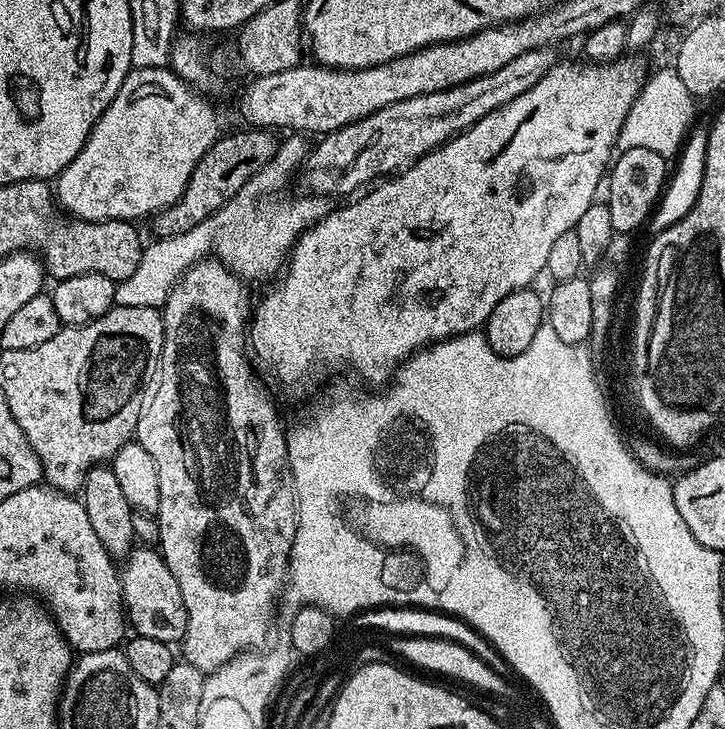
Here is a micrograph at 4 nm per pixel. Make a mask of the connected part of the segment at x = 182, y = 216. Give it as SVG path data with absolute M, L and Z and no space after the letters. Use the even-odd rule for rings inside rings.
M249 127L248 132L236 132L233 136L228 134L221 135L220 139L202 154L198 166L194 166L194 174L178 202L166 210L155 213L151 221L152 228L156 231L157 237L173 236L174 234L186 234L186 230L194 230L198 222L206 222L219 208L238 194L258 170L264 166L276 153L278 147L278 136L275 131L265 130L262 128ZM156 220L156 221L155 221Z

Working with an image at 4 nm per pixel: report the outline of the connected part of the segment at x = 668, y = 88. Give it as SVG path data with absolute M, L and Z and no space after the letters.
M675 67L660 68L653 76L651 73L645 79L644 89L638 94L634 106L630 106L630 114L626 114L626 122L620 131L619 147L621 149L641 148L642 150L654 150L654 154L659 156L665 158L675 157L681 151L682 145L685 143L686 137L694 124L692 115L695 114L696 108L692 104L695 104L694 97L690 94L690 90L686 90L682 78L678 78Z

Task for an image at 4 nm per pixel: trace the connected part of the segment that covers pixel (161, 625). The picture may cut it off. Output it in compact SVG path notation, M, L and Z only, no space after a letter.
M136 546L125 557L121 567L121 584L127 619L136 628L135 633L155 638L167 644L183 641L188 621L188 611L182 601L182 592L163 556L150 546Z

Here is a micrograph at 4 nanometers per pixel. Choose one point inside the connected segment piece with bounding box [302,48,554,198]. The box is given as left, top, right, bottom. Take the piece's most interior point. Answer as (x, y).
(386, 142)

